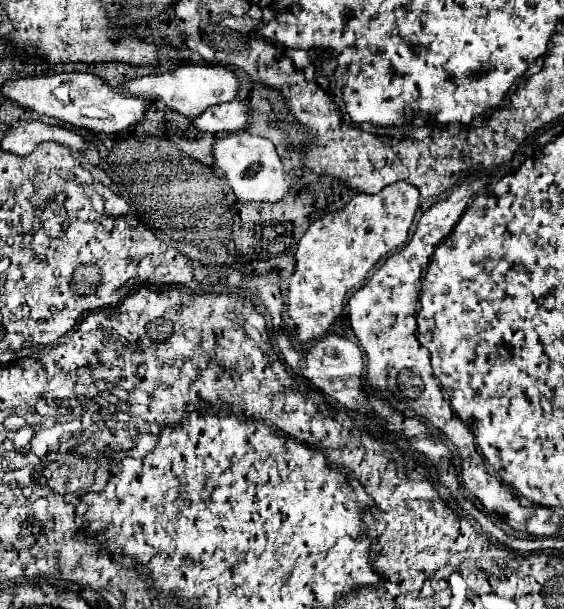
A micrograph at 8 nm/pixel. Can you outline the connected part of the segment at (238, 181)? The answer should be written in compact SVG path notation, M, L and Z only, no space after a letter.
M235 132L215 142L213 146L215 164L225 172L235 196L243 202L259 200L259 202L279 202L289 194L289 184L285 176L285 166L275 152L271 140L249 134L249 132Z

